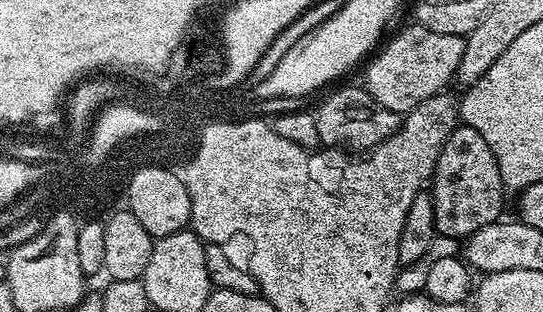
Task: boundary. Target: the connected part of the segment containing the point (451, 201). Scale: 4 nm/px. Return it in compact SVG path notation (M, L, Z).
M459 124L448 136L440 160L436 160L428 191L434 202L437 233L447 234L449 238L469 236L503 217L504 187L496 156L492 156L492 148L488 148L484 136L471 126Z

